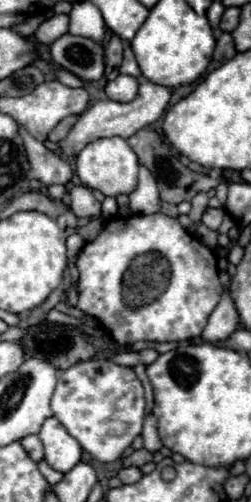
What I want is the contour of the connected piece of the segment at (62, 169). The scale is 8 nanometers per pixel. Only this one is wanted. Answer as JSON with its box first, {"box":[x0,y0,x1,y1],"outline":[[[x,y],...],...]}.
{"box":[19,128,73,186],"outline":[[[21,128],[19,132],[21,132],[23,144],[25,144],[25,150],[27,150],[33,178],[43,182],[45,186],[67,184],[73,174],[69,162],[63,160],[61,156],[57,156],[55,152],[51,152],[43,142],[35,140],[25,128]]]}

